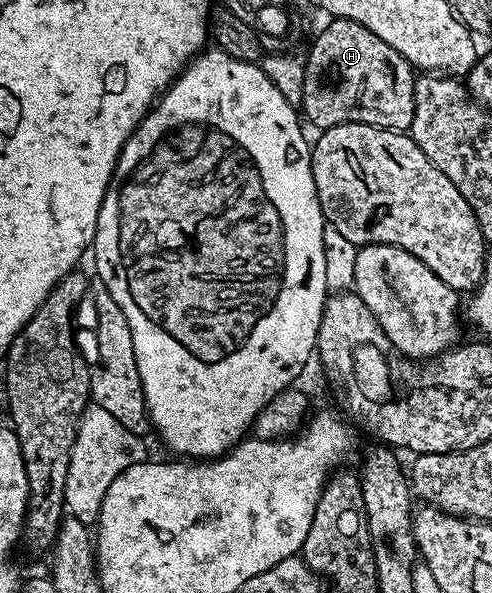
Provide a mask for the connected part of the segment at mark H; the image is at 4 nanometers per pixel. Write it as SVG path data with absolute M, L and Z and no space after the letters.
M334 19L331 25L319 35L305 54L306 70L304 71L304 95L301 112L306 112L305 120L315 125L315 130L331 129L351 121L361 125L371 125L377 129L409 130L414 114L414 82L415 70L384 39L372 35L368 27L355 21Z

